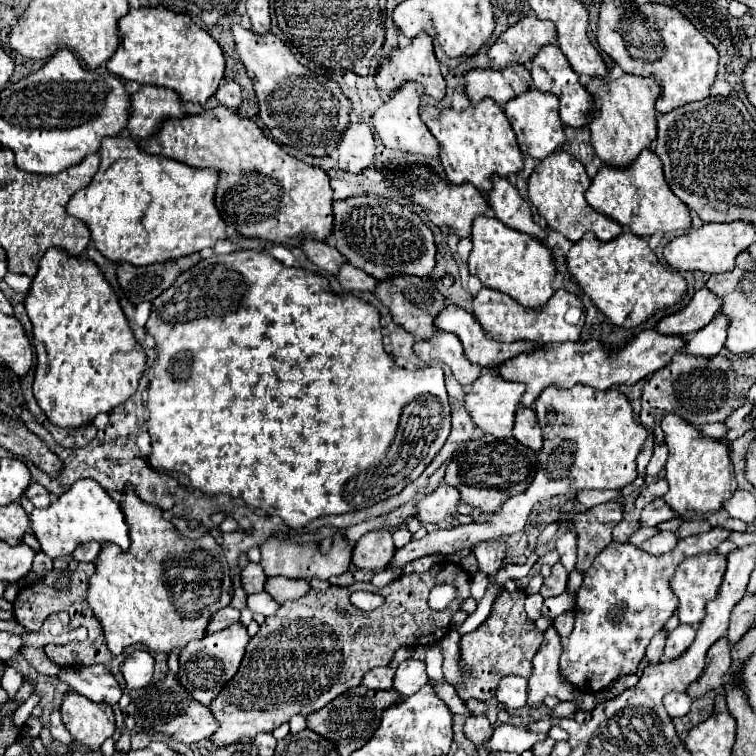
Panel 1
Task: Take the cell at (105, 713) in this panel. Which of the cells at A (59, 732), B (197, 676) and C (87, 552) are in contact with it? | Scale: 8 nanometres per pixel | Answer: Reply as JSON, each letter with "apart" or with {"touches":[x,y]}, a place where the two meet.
{"A":{"touches":[66,726]},"B":"apart","C":"apart"}

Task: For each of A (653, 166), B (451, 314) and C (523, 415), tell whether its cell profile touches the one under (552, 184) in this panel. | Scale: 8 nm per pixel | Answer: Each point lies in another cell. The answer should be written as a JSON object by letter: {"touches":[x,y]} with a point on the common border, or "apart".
{"A":{"touches":[597,210]},"B":"apart","C":"apart"}

